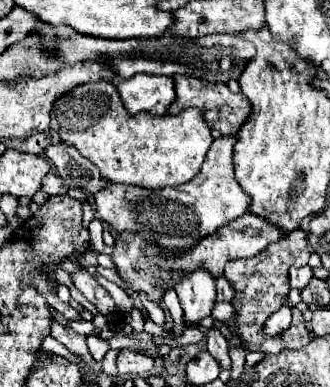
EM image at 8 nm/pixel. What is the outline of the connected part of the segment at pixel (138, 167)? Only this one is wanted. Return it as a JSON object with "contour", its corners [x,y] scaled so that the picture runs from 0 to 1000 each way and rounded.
{"contour":[[[276,214],[233,225],[179,266],[167,266],[155,287],[155,333],[197,364],[215,370],[221,380],[239,385],[239,395],[270,411],[294,437],[306,442],[306,463],[330,473],[373,473],[373,478],[409,478],[409,483],[439,483],[439,488],[494,488],[494,483],[536,483],[548,473],[579,468],[621,411],[627,385],[645,370],[639,333],[615,313],[615,292],[603,282],[561,282],[542,297],[445,297],[421,292],[409,302],[391,302],[342,214]]]}

